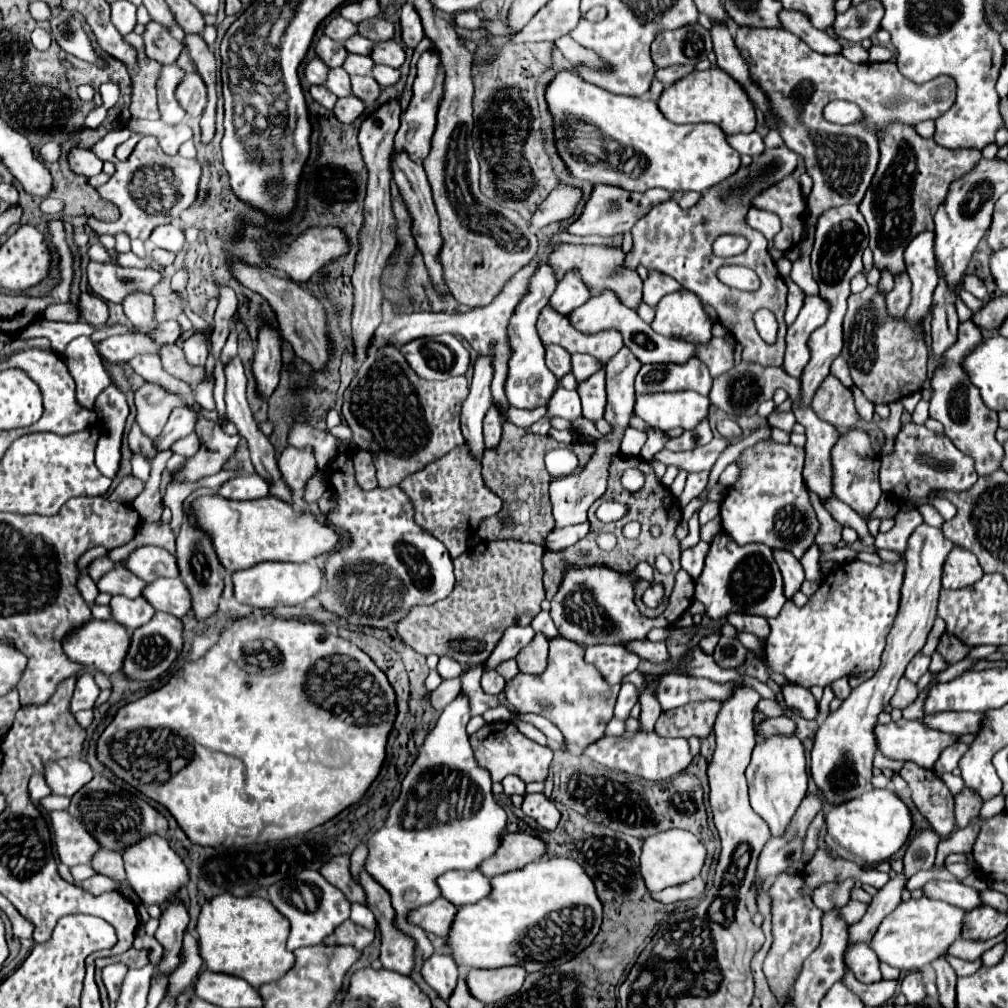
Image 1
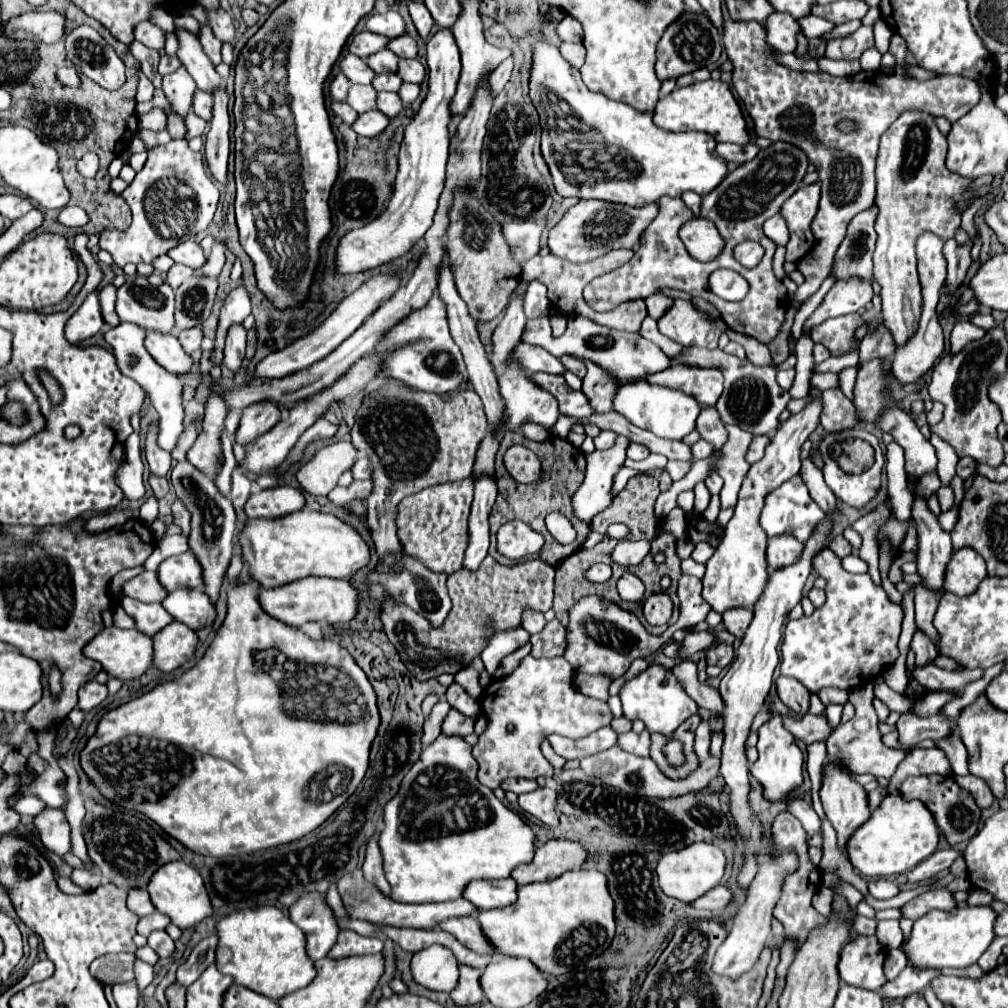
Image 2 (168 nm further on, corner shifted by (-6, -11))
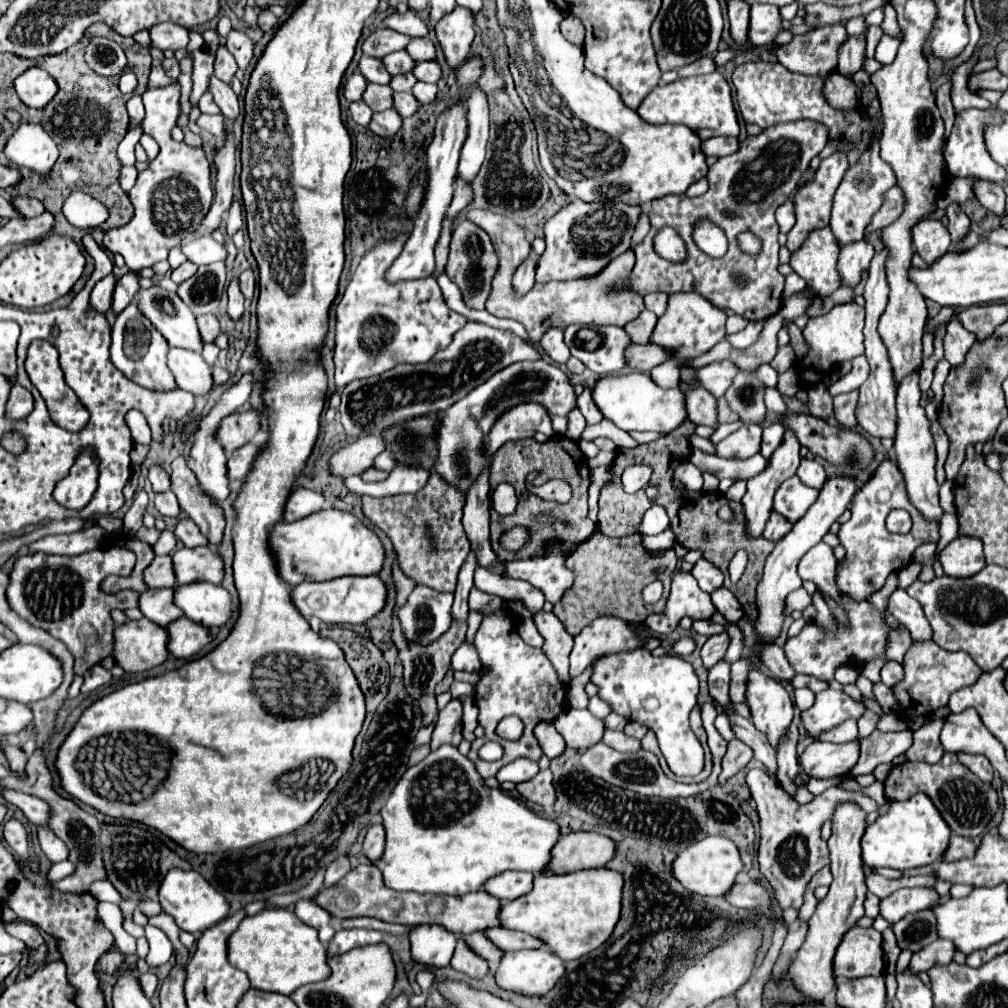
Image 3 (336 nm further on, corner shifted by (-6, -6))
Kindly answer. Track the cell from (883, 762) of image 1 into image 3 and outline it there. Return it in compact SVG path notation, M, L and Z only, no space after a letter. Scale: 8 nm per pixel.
M810 778L806 788L808 788L808 790L810 790L814 796L818 796L818 794L822 794L826 788L830 788L830 786L836 786L840 780L842 780L842 778L828 778L828 780L818 780L818 778L814 780L814 778Z

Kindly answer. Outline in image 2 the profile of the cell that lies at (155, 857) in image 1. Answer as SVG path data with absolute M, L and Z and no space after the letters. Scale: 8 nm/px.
M182 859L180 861L170 861L168 865L162 865L154 875L152 875L152 881L148 883L148 893L150 893L150 899L154 903L154 907L168 915L170 921L180 927L180 929L188 929L196 923L200 923L202 919L206 919L210 913L212 913L212 907L210 907L210 899L208 899L208 893L204 889L204 881L200 877L200 873L186 865Z

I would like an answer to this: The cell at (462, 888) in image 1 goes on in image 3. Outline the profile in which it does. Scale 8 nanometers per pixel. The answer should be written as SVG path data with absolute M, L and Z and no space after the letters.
M504 872L488 880L484 890L500 900L516 900L532 890L532 878L534 874L530 872Z

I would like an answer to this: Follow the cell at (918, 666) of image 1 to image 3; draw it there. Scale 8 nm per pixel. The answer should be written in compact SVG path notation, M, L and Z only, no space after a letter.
M894 590L888 600L890 614L908 628L914 640L930 640L932 628L916 600L912 600L904 590Z

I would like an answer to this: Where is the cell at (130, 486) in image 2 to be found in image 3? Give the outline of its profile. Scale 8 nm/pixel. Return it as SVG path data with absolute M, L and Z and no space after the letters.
M130 410L124 420L130 428L130 434L132 434L134 442L138 442L138 444L150 444L152 442L150 426L148 426L148 422L146 422L146 418L140 410Z

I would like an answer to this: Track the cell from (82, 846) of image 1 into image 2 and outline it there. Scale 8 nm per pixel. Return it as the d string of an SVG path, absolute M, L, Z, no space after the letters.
M44 809L38 817L34 817L34 825L40 833L42 843L58 853L70 853L72 851L72 837L70 837L70 825L66 821L66 815L60 809Z

